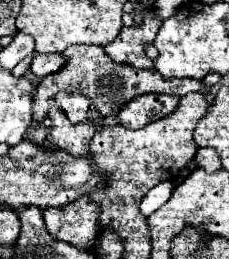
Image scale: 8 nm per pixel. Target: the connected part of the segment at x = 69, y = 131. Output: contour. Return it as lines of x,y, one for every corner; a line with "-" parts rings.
55,108
49,114
51,118
51,146
53,148
65,148
75,156
87,156
87,144
91,136
95,134
95,124
93,122
79,122
71,124
67,116

